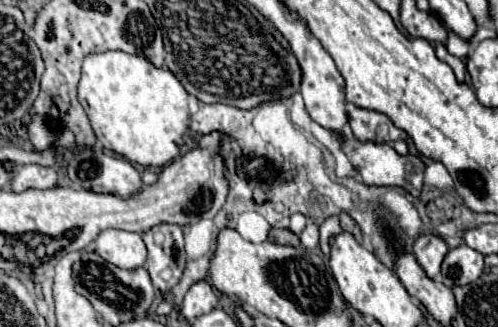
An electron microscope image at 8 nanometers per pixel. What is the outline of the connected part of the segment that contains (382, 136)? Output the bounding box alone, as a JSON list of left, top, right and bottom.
[347,105,407,143]

